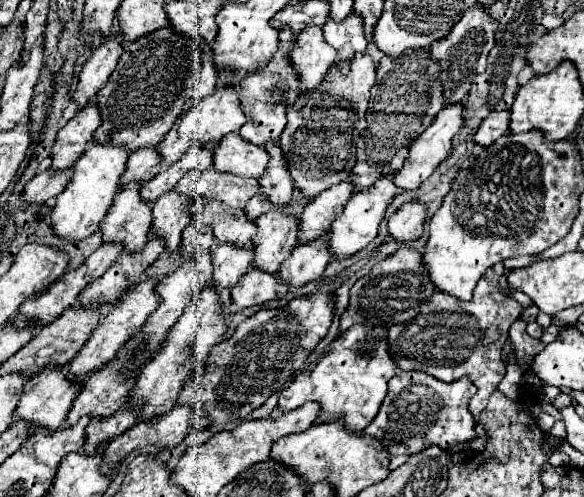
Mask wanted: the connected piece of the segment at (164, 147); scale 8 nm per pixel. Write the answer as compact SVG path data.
M218 88L212 96L206 96L202 102L198 102L194 108L190 108L188 112L184 112L174 128L166 134L166 138L158 144L158 154L162 156L162 164L164 166L172 166L174 162L178 162L182 158L182 154L190 148L200 148L206 146L208 142L218 142L222 136L226 136L228 132L238 132L238 128L244 124L246 116L242 114L242 108L238 104L238 92L234 88Z

